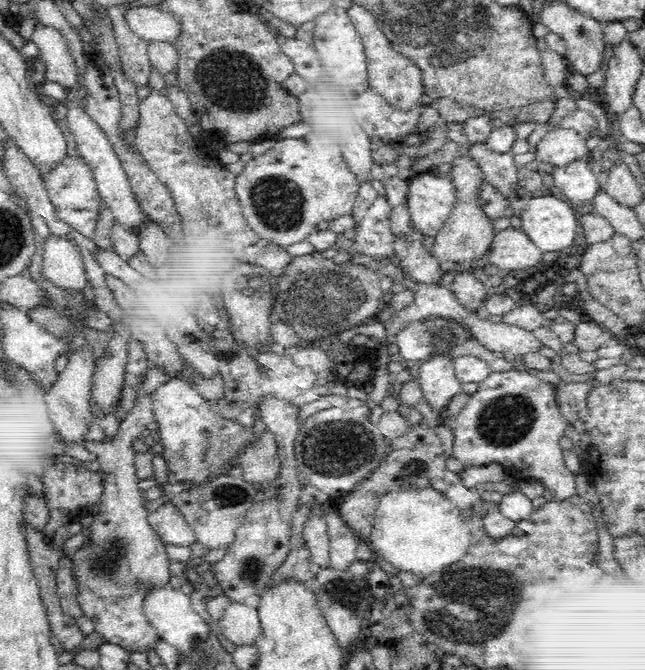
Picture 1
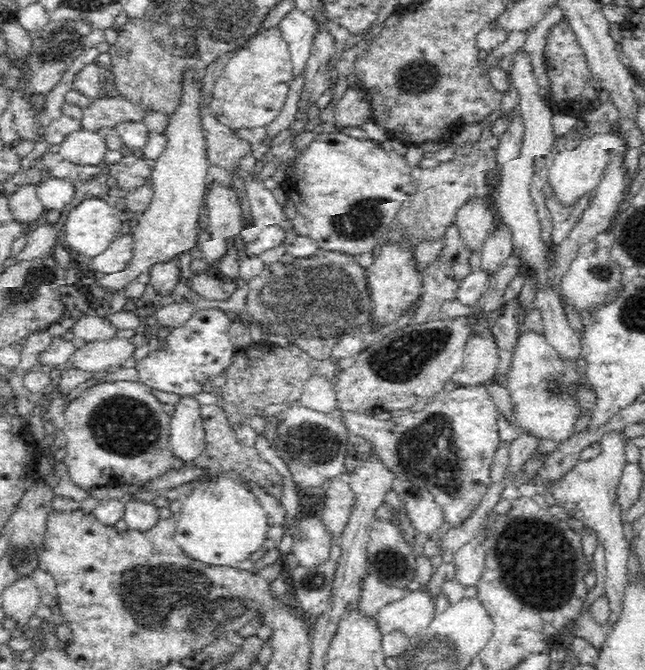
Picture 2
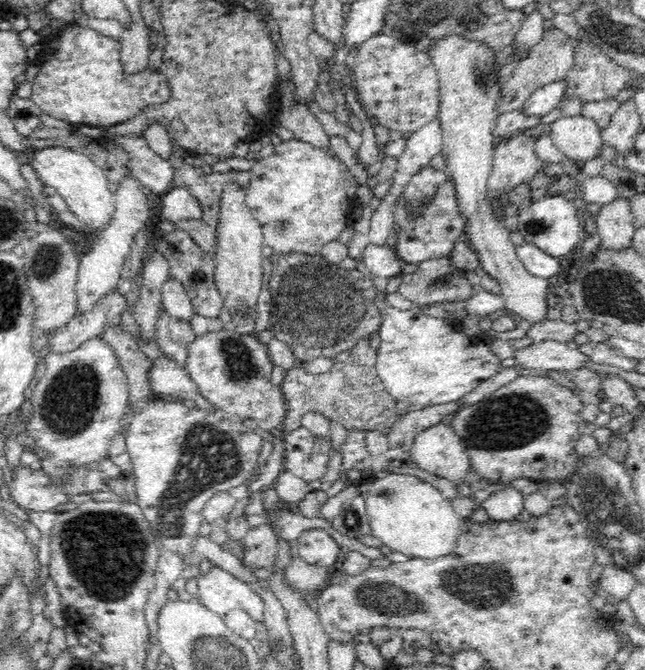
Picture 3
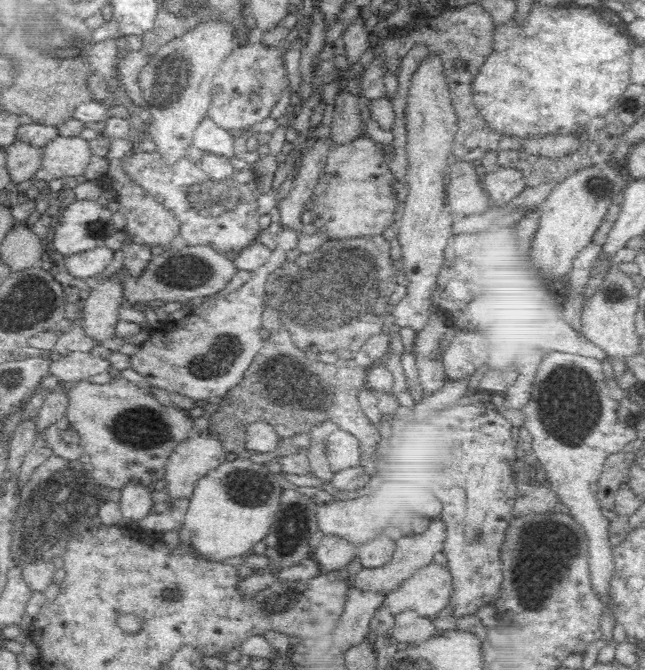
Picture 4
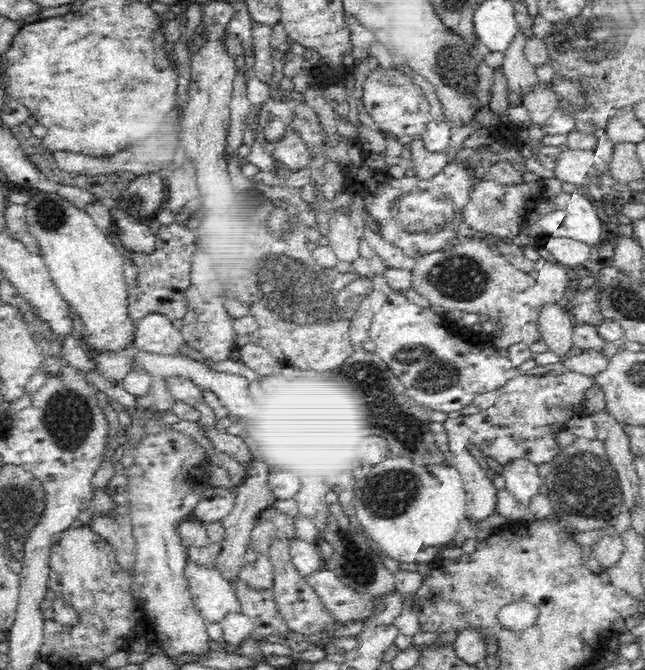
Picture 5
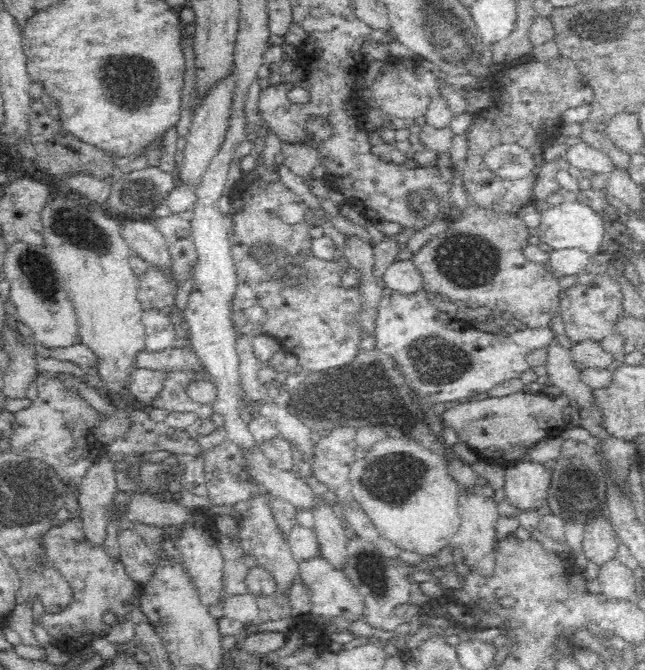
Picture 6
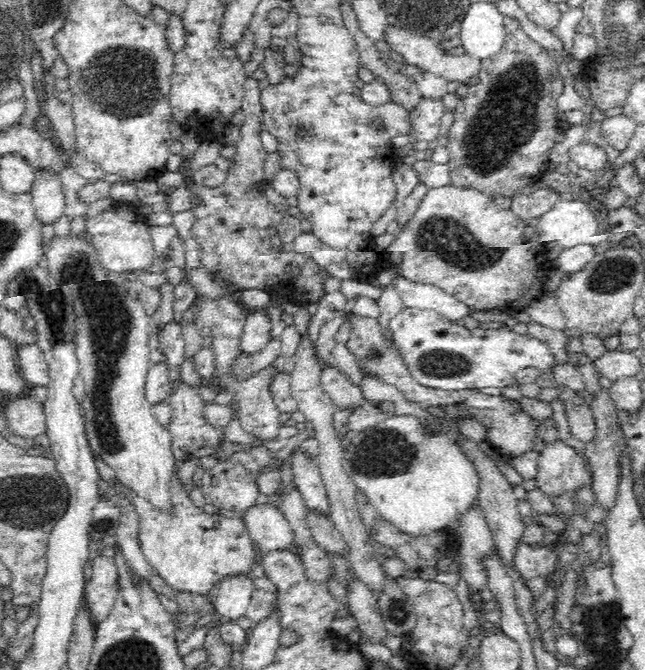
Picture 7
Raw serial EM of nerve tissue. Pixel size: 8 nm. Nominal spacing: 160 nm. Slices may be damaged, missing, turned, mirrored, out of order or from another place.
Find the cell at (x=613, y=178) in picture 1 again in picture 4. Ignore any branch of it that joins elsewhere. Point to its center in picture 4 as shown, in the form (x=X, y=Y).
(x=20, y=250)

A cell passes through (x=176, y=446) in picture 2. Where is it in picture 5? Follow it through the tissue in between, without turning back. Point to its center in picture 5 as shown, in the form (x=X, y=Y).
(x=482, y=501)

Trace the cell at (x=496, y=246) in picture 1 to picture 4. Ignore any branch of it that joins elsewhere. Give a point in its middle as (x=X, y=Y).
(x=85, y=265)

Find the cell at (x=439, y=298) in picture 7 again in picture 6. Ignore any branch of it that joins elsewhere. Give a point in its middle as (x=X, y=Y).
(x=403, y=278)

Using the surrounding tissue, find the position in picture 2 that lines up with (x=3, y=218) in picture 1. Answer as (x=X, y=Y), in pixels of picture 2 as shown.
(x=641, y=215)

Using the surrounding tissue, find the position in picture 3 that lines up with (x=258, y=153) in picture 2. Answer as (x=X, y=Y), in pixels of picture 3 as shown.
(x=391, y=156)

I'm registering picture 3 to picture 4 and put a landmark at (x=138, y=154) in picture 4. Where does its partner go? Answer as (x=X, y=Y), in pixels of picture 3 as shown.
(x=504, y=145)

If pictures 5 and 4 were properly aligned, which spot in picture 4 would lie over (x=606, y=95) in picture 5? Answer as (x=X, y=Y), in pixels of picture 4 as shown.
(x=33, y=85)

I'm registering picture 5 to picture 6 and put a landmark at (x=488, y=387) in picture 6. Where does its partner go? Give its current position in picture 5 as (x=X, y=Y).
(x=483, y=397)

